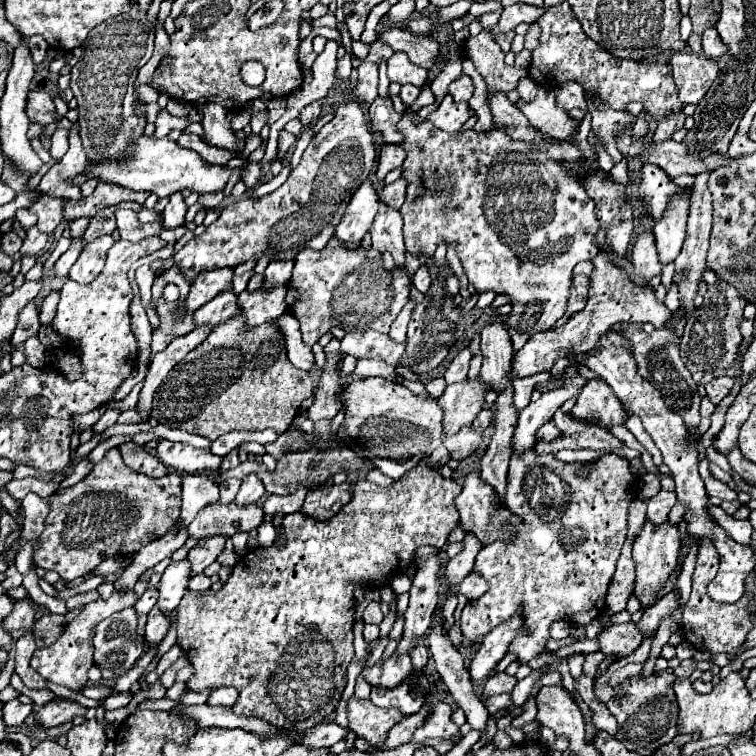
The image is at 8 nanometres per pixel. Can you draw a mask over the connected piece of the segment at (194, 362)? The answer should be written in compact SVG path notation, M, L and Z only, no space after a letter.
M232 317L226 323L214 327L210 335L192 349L164 379L160 385L152 417L164 421L170 427L178 427L190 433L198 433L210 441L216 441L220 435L230 431L262 431L274 429L278 435L288 429L294 415L300 411L304 399L312 397L314 383L310 375L294 367L286 355L286 343L276 325L266 323L248 329L244 317Z

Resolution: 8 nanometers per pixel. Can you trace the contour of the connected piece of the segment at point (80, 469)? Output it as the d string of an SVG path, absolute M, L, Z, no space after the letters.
M88 457L83 458L74 468L71 475L65 478L59 485L54 494L61 492L66 487L73 486L86 477L92 471L94 465L89 461Z

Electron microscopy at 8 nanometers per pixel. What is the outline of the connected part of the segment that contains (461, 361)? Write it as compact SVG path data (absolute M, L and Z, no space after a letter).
M468 349L460 351L452 361L450 361L450 367L446 369L444 373L444 379L446 383L462 383L466 381L466 373L468 373L468 363L470 363L472 355Z

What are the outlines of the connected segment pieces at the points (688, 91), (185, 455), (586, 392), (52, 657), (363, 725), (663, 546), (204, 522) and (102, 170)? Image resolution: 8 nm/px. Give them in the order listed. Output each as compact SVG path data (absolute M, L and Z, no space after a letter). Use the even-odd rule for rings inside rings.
M674 53L670 67L674 83L680 89L680 101L684 105L698 103L718 75L716 61L696 53Z
M158 439L156 441L156 455L158 459L176 471L186 471L186 473L202 473L206 471L218 471L224 457L204 453L204 449L196 449L184 443L172 443L168 439Z
M600 377L586 381L570 413L576 419L590 421L602 429L624 425L628 421L628 413L622 409L618 397L614 397L614 391L610 391L606 381L602 381Z
M114 591L112 597L106 599L106 601L104 601L104 599L98 599L98 601L94 601L94 603L88 603L88 605L84 607L84 611L82 611L72 623L66 623L66 625L64 625L64 631L62 631L62 635L56 639L54 645L42 647L42 649L36 649L36 651L34 651L32 661L30 661L30 667L36 669L36 671L38 671L44 679L48 679L50 683L64 685L64 687L68 687L70 691L82 691L82 689L86 687L86 683L88 683L88 671L90 671L90 667L94 665L94 661L92 661L92 653L94 653L92 635L94 635L96 625L98 625L102 619L106 619L106 617L110 617L110 615L114 615L114 613L126 609L126 607L134 607L136 601L138 601L138 599L136 599L134 591L128 591L128 593Z
M356 697L348 701L348 727L370 745L380 745L388 729L402 719L404 715L398 713L398 709L380 709L370 701L358 701ZM378 715L382 717L378 719Z
M646 521L646 525L642 527L642 533L636 537L634 541L634 563L636 563L636 581L634 581L634 597L642 603L644 609L648 609L650 605L654 605L660 599L660 591L664 589L670 573L676 567L678 561L678 551L680 551L680 535L678 535L678 527L670 525L668 521L662 525L652 525L650 521Z
M212 503L206 509L202 509L186 529L190 539L200 541L214 535L232 537L238 531L250 533L252 529L258 529L262 523L264 523L264 511L258 505L248 505L244 509L238 509L234 503L230 505Z
M142 135L138 139L138 145L134 149L132 155L132 163L122 163L122 161L106 161L102 165L90 167L90 171L86 169L80 177L76 177L76 185L82 185L88 177L100 177L102 181L110 181L110 183L118 183L122 187L134 189L134 191L154 191L158 197L166 197L172 195L176 191L188 189L188 191L196 191L196 193L216 193L222 191L230 179L234 169L226 167L226 165L208 165L198 153L190 151L190 149L182 149L178 143L170 141L168 137L162 139L152 139Z

